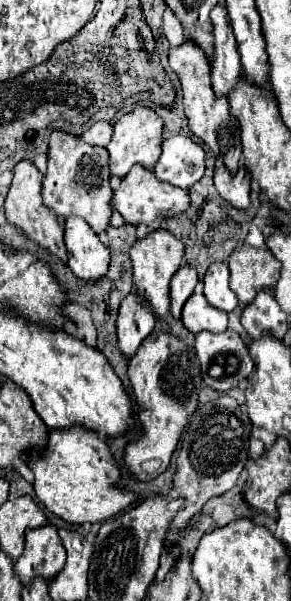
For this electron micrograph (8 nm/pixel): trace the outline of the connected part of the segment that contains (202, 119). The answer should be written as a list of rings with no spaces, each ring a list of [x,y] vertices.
[[[185,40],[181,46],[169,50],[169,64],[171,64],[173,72],[179,76],[179,82],[181,82],[183,106],[185,106],[185,114],[189,118],[189,130],[193,132],[193,136],[201,138],[211,148],[211,152],[229,170],[235,172],[237,170],[235,166],[239,166],[239,160],[241,160],[239,124],[231,116],[227,100],[221,98],[221,96],[215,96],[215,92],[211,88],[211,82],[209,82],[209,60],[207,60],[205,52],[193,40]]]

